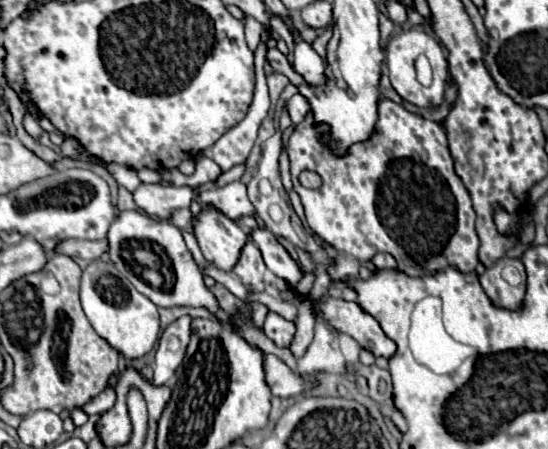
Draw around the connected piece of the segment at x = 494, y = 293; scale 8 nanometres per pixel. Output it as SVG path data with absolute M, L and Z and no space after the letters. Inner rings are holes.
M512 258L498 260L494 266L486 268L486 272L480 276L480 284L482 284L486 296L492 300L492 304L496 308L506 308L506 310L512 310L512 312L522 308L524 296L526 296L526 272L524 272L524 264L520 260L512 260ZM508 264L516 266L518 272L522 274L520 286L510 286L502 278L502 268L508 266Z

